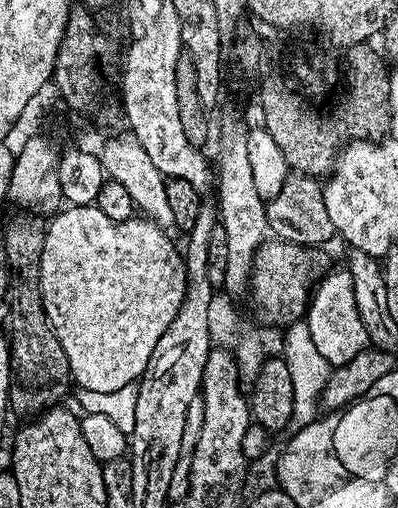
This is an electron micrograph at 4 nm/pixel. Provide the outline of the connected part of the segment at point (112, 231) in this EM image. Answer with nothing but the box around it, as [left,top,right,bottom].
[39,206,187,390]

